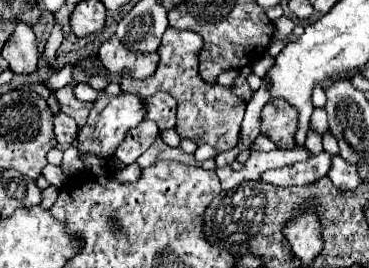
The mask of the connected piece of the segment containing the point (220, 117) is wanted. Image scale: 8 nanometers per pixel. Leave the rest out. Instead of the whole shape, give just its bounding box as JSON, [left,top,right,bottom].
[121,27,245,153]

